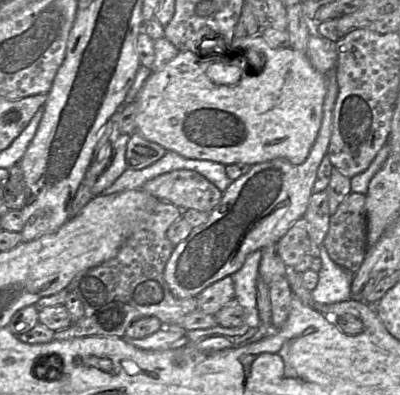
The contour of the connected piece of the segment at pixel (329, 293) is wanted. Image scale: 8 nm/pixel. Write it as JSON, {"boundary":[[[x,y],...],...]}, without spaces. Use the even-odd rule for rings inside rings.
{"boundary":[[[324,245],[313,248],[313,256],[319,257],[322,267],[318,272],[318,284],[311,291],[315,303],[321,305],[347,301],[351,298],[351,283],[355,273],[342,269],[329,256]]]}

